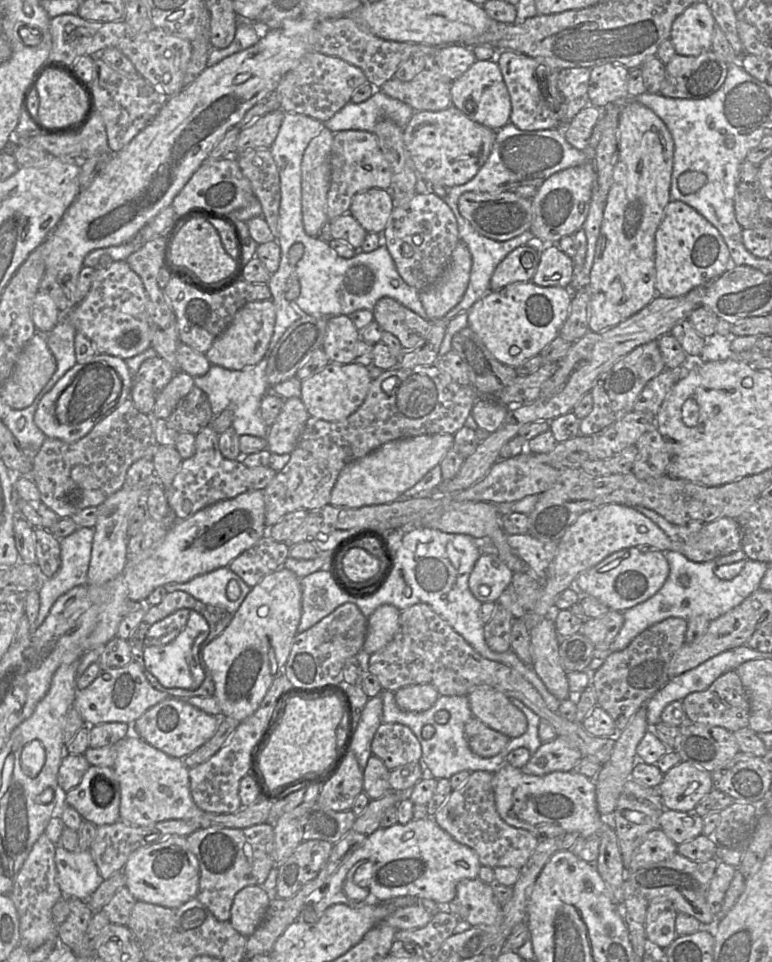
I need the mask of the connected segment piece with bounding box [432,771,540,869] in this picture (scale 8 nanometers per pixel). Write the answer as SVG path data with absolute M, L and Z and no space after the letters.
M486 771L471 772L466 783L453 790L432 817L454 840L474 850L482 866L521 869L540 840L528 830L508 825L499 816L493 790L493 774Z

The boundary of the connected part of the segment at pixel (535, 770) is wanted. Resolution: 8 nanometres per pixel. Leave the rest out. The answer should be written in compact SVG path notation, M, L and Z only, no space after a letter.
M556 736L553 740L542 743L521 770L535 776L555 771L568 772L572 771L582 757L578 748L568 739Z

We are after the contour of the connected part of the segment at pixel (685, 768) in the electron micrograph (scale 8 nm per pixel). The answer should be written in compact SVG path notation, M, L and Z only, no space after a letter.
M681 761L664 774L657 789L665 809L689 812L713 788L711 773Z

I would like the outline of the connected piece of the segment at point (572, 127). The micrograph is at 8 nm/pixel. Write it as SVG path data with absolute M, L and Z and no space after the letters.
M593 105L583 108L564 128L566 141L575 149L585 152L596 122L602 116L602 110Z

